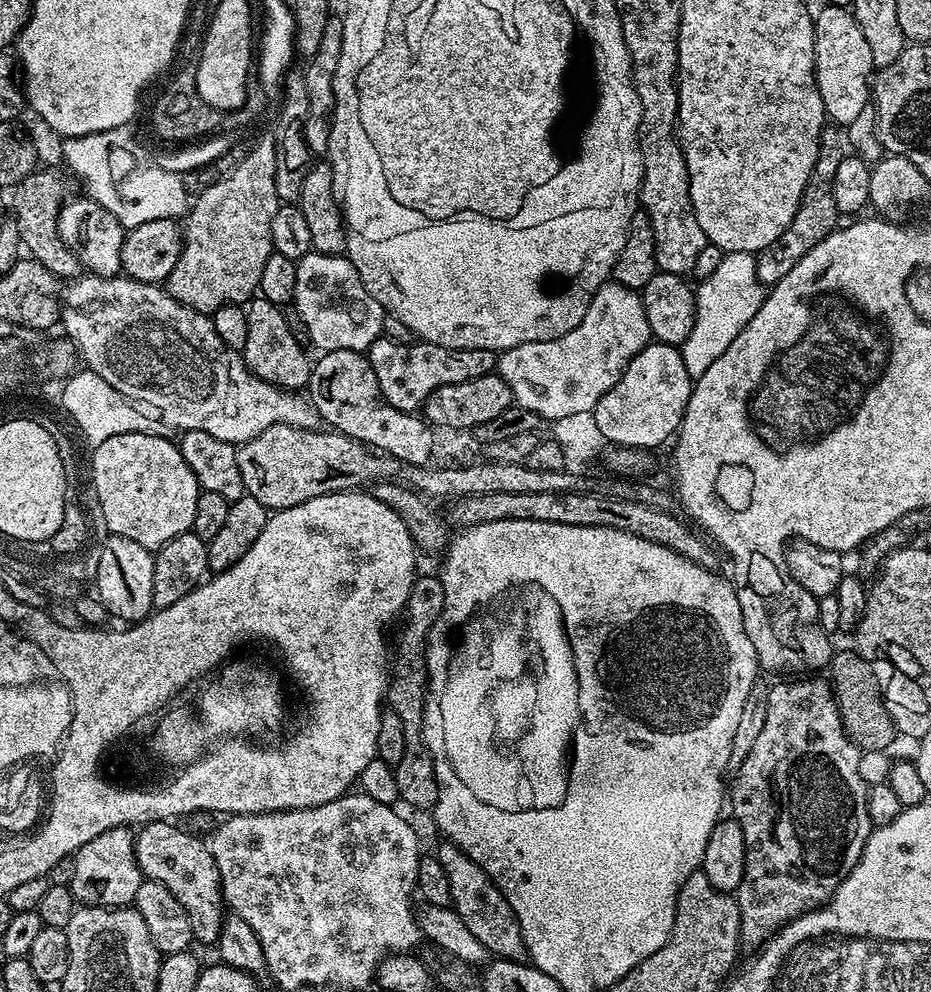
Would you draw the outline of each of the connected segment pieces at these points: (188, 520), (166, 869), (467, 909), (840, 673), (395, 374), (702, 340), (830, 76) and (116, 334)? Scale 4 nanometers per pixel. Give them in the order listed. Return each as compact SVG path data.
M141 432L114 434L114 438L106 438L106 442L91 450L92 484L111 535L130 538L155 550L191 529L202 489L179 447L169 437Z
M159 820L153 824L145 824L135 833L136 838L136 861L140 867L141 877L145 880L162 882L178 902L182 902L182 910L190 918L192 927L192 938L197 945L212 944L215 945L220 939L220 927L226 919L226 905L224 902L224 889L220 886L220 871L212 857L211 847L204 844L196 836L191 836L188 832L183 832L180 828L175 828L175 823Z
M447 842L441 843L440 849L435 849L438 862L444 864L446 879L450 881L450 898L452 909L466 924L467 929L484 944L489 954L505 960L520 960L525 955L524 935L520 923L516 920L510 902L498 890L498 886L461 848Z
M855 650L837 651L832 658L831 672L830 683L836 694L836 705L846 734L856 743L856 747L861 752L870 750L888 752L891 744L898 740L898 733L884 705L884 697L880 691L880 683L876 681L873 664L866 658L862 658Z
M387 338L374 341L366 355L374 370L374 378L378 378L384 400L390 402L390 406L394 406L399 412L409 414L415 413L415 408L416 411L423 409L428 395L434 390L489 375L498 364L497 353L490 350L447 348L423 342L399 344Z
M726 252L722 262L710 278L699 281L695 289L696 317L690 334L679 345L682 362L686 362L686 370L692 377L706 374L713 362L718 362L722 354L726 354L726 346L742 334L742 330L758 314L758 310L766 299L765 285L761 284L756 269L756 256L751 252Z
M847 7L824 8L820 13L817 11L814 23L816 85L822 98L824 114L833 125L846 126L854 122L854 118L858 118L858 114L862 114L862 110L870 104L870 81L874 76L870 45Z
M84 274L71 281L63 289L62 304L63 335L71 340L79 359L83 363L84 360L88 363L85 364L87 371L98 374L98 378L106 378L106 382L110 382L110 386L114 386L114 390L118 390L127 400L146 410L152 419L158 422L166 422L166 426L170 426L173 430L179 430L181 433L192 430L205 431L207 434L212 434L215 438L220 438L226 443L239 446L246 443L247 440L253 440L258 434L262 434L262 430L266 430L270 426L285 424L295 428L319 429L321 427L322 421L318 410L313 406L312 401L308 399L307 395L301 394L296 390L279 388L262 378L258 378L245 364L243 355L235 348L226 347L222 342L222 338L218 338L211 319L205 313L195 312L193 308L187 308L185 304L174 299L160 284L143 284L123 274L114 276Z

